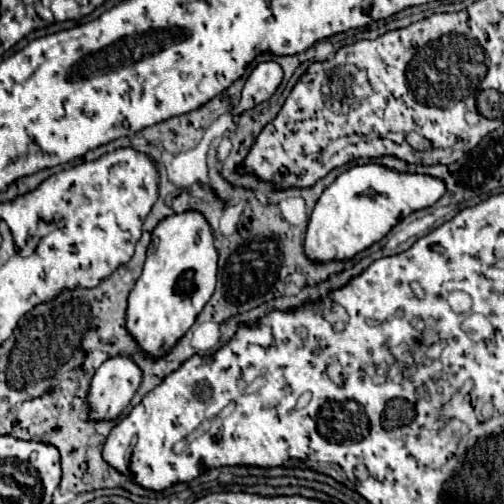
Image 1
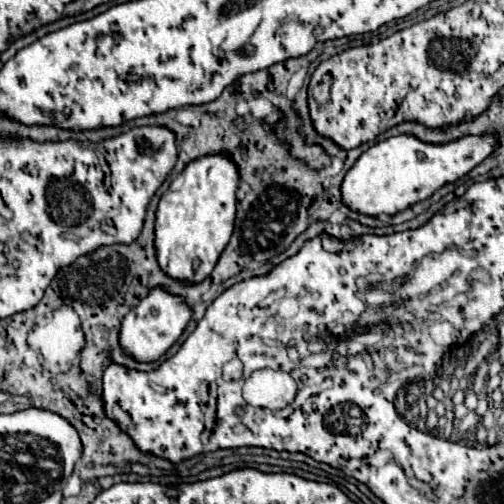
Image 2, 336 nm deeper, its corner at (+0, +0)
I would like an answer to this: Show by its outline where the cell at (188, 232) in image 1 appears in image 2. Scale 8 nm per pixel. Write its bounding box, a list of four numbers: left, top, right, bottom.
[155,153,239,283]

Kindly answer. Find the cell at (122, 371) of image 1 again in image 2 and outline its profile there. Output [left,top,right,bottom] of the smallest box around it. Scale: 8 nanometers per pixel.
[119,287,193,361]

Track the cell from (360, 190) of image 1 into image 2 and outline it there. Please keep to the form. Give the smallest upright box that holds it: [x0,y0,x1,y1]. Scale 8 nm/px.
[341,133,499,215]

